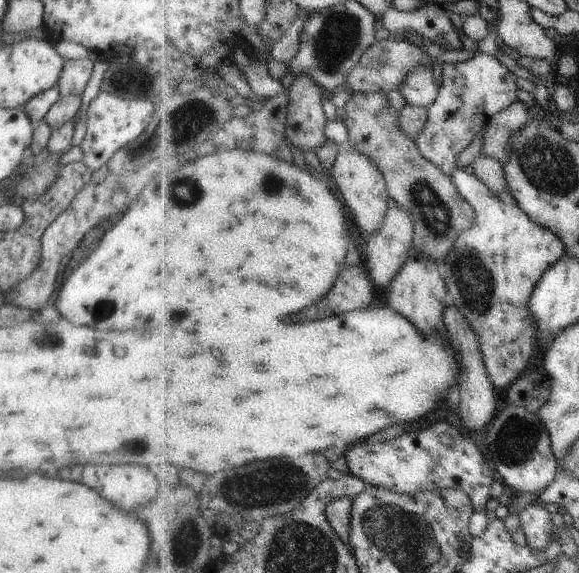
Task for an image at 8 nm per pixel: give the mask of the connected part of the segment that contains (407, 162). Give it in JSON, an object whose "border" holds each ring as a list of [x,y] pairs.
{"border":[[[388,93],[355,94],[345,108],[348,113],[345,124],[350,137],[347,145],[369,155],[385,175],[390,195],[398,206],[415,213],[417,225],[411,254],[431,255],[431,259],[443,265],[454,251],[459,237],[475,227],[478,213],[475,213],[473,204],[463,197],[454,178],[434,161],[429,161],[419,149],[418,142],[407,135],[401,125],[401,110],[391,105]]]}

